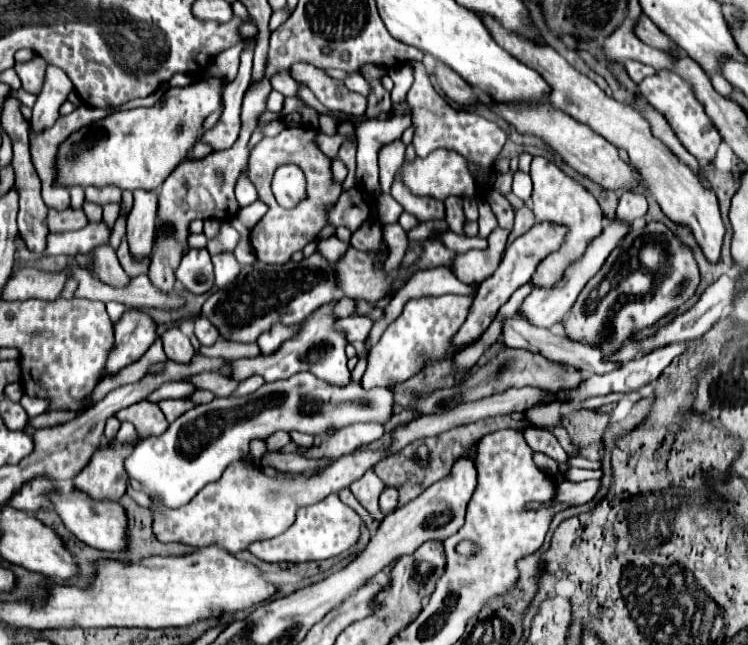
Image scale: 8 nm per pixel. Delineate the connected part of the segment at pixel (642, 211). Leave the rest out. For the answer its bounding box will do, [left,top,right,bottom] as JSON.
[616,193,648,227]

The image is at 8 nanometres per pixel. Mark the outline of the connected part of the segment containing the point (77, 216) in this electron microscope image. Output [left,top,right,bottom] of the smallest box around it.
[46,209,88,231]

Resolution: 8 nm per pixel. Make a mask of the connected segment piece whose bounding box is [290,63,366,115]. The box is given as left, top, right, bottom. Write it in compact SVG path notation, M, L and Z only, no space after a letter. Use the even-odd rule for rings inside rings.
M296 63L291 67L290 75L297 84L306 84L310 87L310 91L320 99L320 103L328 111L364 115L366 97L348 91L342 81L328 77L322 69L308 63Z

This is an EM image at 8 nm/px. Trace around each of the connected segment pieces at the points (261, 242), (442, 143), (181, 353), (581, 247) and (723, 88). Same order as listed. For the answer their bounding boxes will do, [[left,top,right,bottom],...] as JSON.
[[248,127,342,265],[406,61,506,167],[162,329,196,365],[530,157,604,289],[710,75,732,97]]

